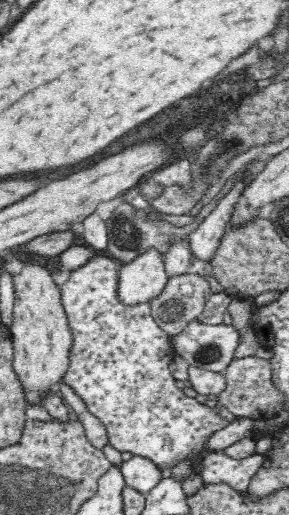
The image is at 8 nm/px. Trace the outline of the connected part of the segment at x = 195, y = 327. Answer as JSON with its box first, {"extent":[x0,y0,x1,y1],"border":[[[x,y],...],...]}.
{"extent":[170,318,239,374],"border":[[[195,318],[183,328],[183,332],[171,337],[170,340],[173,354],[183,357],[190,366],[221,374],[234,360],[239,345],[239,331],[233,325],[210,325]]]}

